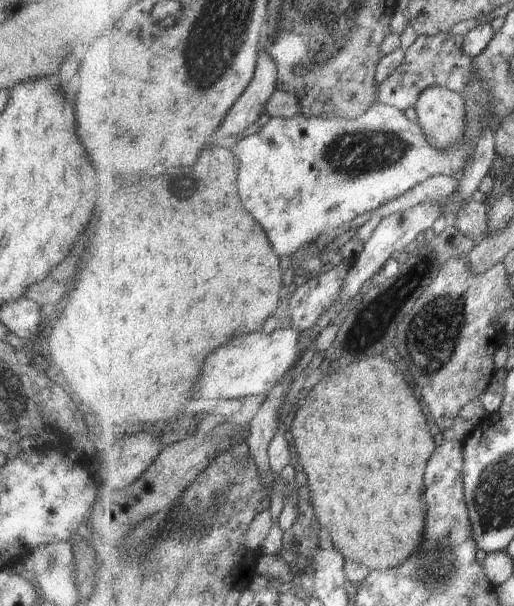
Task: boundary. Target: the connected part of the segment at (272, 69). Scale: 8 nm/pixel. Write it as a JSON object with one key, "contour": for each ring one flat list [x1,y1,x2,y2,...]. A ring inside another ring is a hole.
{"contour":[[264,49,259,50,258,69,247,90,235,102,230,113,223,118,220,132,225,136,236,136,251,128,261,114,266,112,267,103,278,89,278,66]]}

